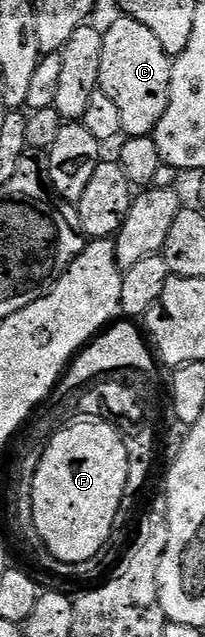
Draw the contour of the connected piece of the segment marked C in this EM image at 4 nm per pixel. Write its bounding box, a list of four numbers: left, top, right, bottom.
[99,17,173,139]

